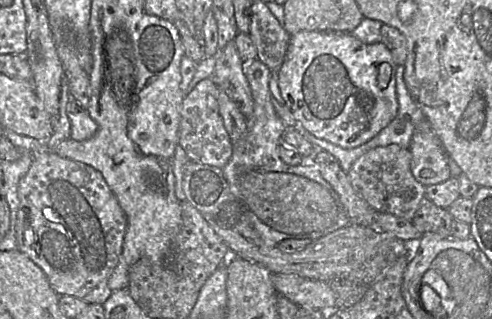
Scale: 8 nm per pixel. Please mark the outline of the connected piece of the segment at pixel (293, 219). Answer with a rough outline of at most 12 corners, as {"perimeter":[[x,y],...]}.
{"perimeter":[[271,69],[223,175],[268,246],[352,225],[316,163],[289,165]]}

